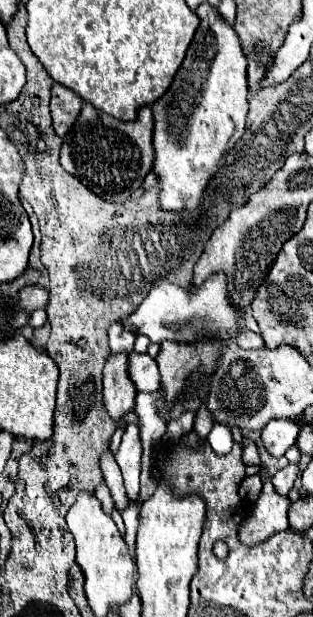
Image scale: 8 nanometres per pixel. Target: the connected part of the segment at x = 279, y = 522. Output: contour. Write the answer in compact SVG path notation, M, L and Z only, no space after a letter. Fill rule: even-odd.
M261 467L261 477L263 477L263 491L255 501L251 515L245 519L239 531L241 541L249 545L261 543L267 539L267 535L289 529L287 519L287 509L291 507L289 497L283 497L275 491L265 467Z

